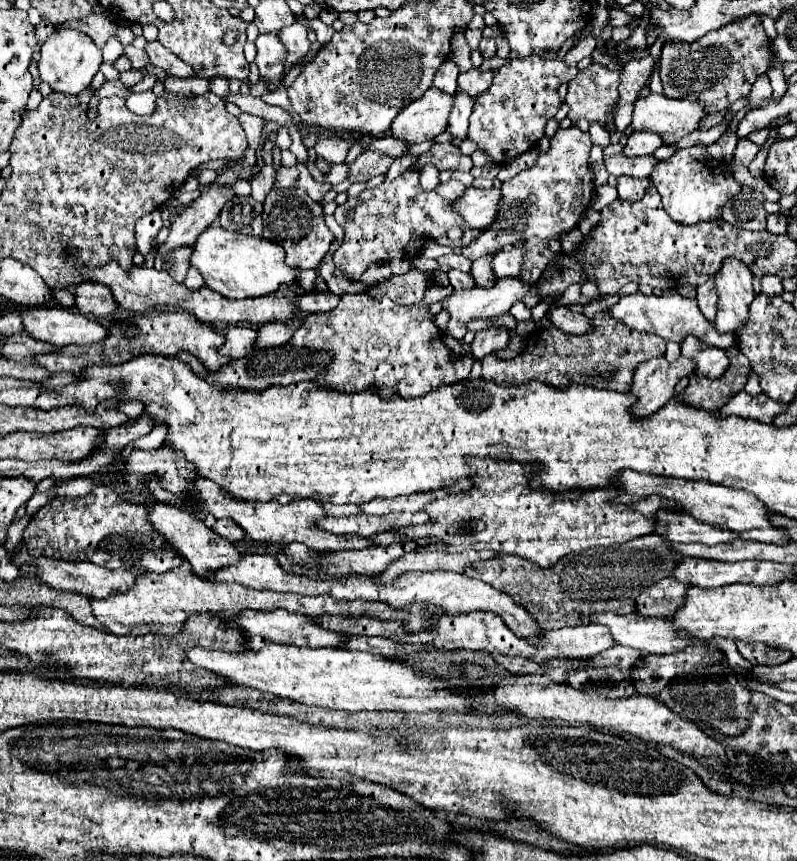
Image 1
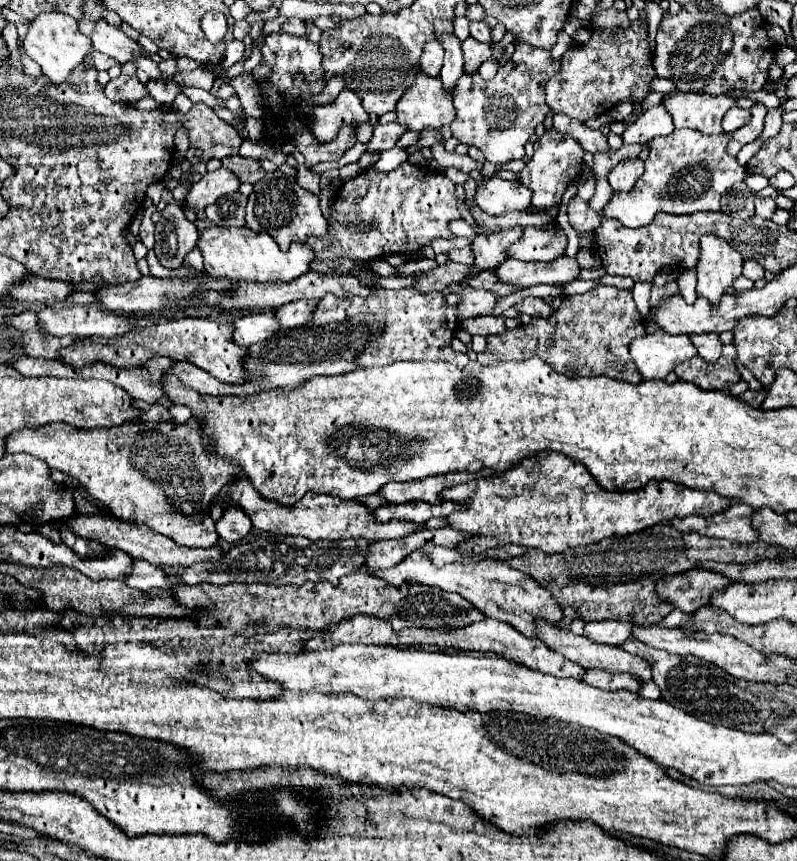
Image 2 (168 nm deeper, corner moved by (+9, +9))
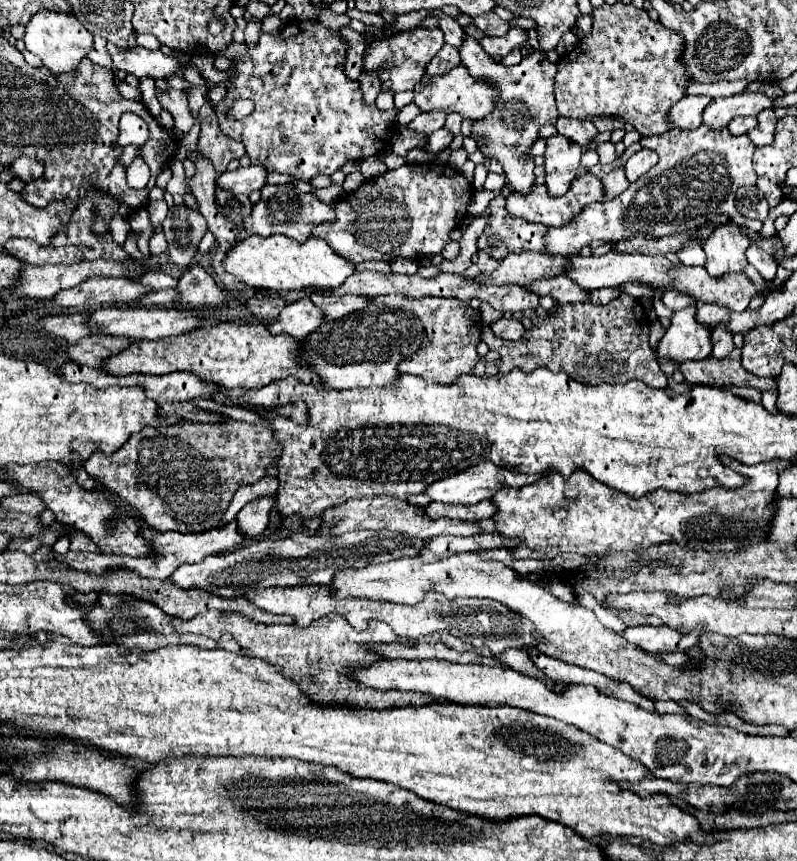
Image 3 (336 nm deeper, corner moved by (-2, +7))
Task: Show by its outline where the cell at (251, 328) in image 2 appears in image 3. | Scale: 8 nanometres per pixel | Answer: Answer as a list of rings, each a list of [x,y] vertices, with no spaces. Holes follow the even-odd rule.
[[[300,299],[296,303],[286,305],[278,319],[274,323],[268,325],[268,331],[272,335],[292,335],[296,339],[306,337],[308,333],[312,333],[320,323],[324,321],[322,311],[318,307],[314,307],[314,303],[310,299]]]

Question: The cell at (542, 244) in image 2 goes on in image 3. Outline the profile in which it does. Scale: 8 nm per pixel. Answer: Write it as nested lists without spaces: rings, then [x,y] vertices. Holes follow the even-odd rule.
[[[700,125],[698,129],[692,131],[682,131],[682,129],[672,129],[656,137],[644,137],[640,141],[642,147],[652,147],[658,155],[660,161],[638,181],[630,183],[626,191],[622,191],[618,197],[606,203],[592,203],[588,205],[582,213],[578,213],[568,225],[562,227],[550,227],[544,239],[546,253],[548,255],[566,255],[572,257],[580,253],[582,247],[588,247],[592,239],[610,239],[612,243],[618,243],[622,239],[628,239],[632,235],[648,235],[648,237],[664,237],[664,235],[674,235],[682,231],[690,231],[698,225],[708,223],[716,215],[728,215],[730,221],[748,225],[754,231],[760,231],[763,226],[762,221],[748,221],[740,215],[734,207],[734,195],[736,187],[742,185],[755,185],[757,174],[754,173],[752,158],[754,155],[754,145],[748,139],[748,135],[730,135],[728,129],[722,131],[712,131],[706,125]]]

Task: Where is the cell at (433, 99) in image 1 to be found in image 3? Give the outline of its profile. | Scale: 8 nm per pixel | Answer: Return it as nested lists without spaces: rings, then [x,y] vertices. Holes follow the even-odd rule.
[[[462,65],[450,69],[446,75],[424,75],[418,87],[414,87],[414,103],[420,111],[442,111],[446,115],[460,113],[464,119],[484,119],[494,109],[496,95],[498,93],[488,83],[472,79]]]

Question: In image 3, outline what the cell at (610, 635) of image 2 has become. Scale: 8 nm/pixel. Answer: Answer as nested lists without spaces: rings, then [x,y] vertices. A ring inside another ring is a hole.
[[[652,625],[628,627],[620,635],[646,653],[674,653],[674,651],[684,653],[688,647],[698,643],[696,633],[684,635],[684,633],[674,631],[666,625],[660,625],[660,627],[652,627]]]

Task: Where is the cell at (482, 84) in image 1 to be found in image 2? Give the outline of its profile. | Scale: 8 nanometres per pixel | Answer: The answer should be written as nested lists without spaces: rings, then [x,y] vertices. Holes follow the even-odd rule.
[[[473,37],[465,39],[465,41],[463,41],[465,71],[467,71],[467,73],[475,73],[485,59],[491,59],[491,57],[493,57],[493,59],[501,59],[505,51],[497,53],[497,51],[493,49],[495,45],[497,45],[497,43],[493,43],[493,41],[491,41],[491,43],[479,43],[479,41],[473,39]]]

